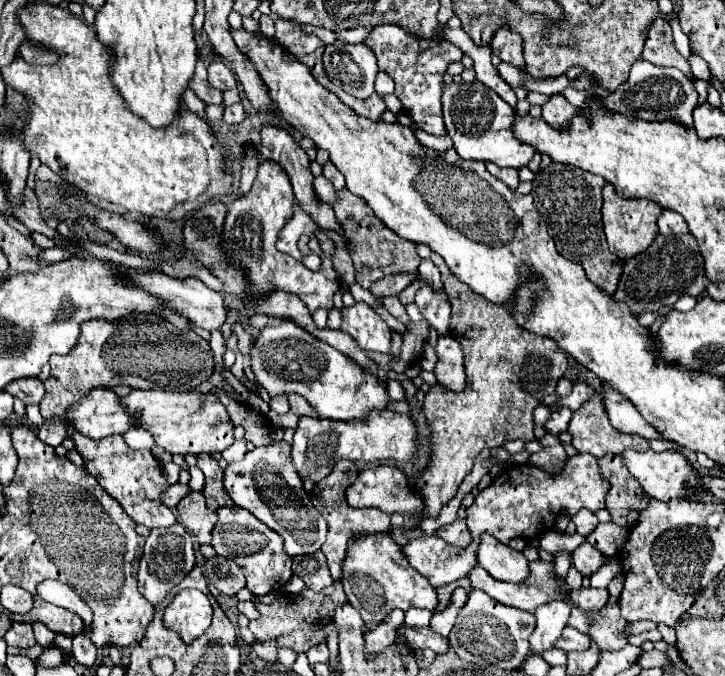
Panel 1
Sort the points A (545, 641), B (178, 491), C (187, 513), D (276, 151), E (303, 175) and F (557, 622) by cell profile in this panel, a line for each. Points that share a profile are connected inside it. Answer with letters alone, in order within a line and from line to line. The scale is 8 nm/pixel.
A F
B
C
D E

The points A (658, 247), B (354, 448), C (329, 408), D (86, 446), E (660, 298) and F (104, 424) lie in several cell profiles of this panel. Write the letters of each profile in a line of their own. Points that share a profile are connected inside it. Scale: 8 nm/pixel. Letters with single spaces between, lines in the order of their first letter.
A E
B
C
D
F

